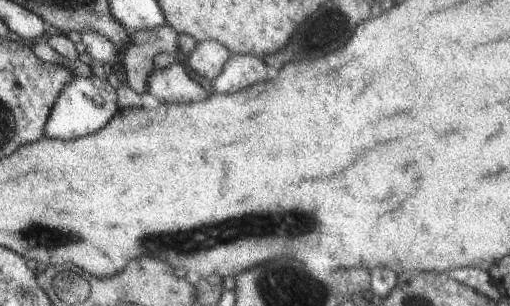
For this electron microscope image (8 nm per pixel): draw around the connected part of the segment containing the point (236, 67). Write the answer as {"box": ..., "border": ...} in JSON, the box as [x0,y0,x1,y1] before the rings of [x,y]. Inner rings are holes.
{"box":[213,56,269,92],"border":[[[233,56],[221,76],[213,82],[215,92],[239,92],[269,80],[269,64],[259,56]]]}

